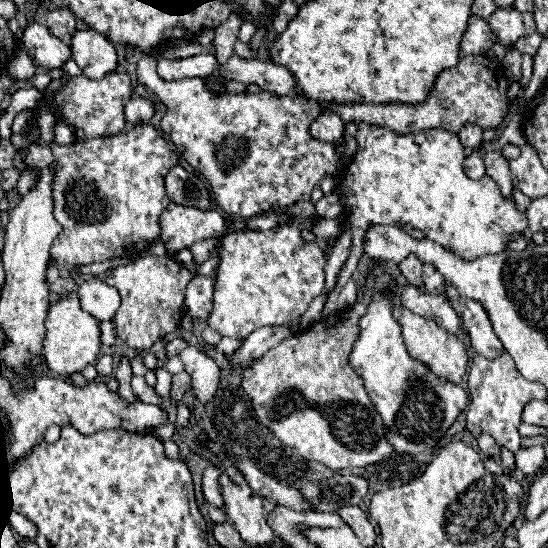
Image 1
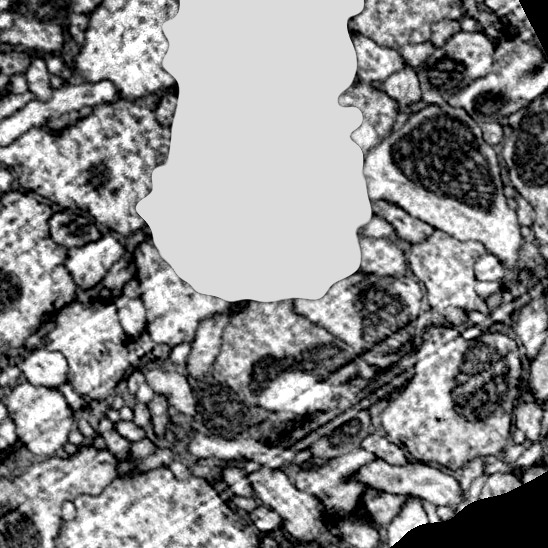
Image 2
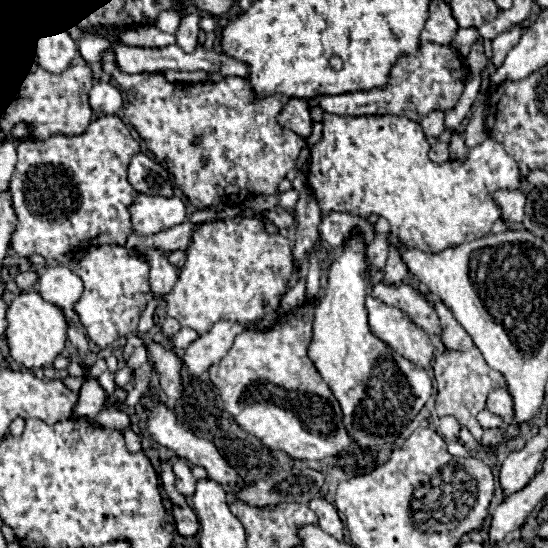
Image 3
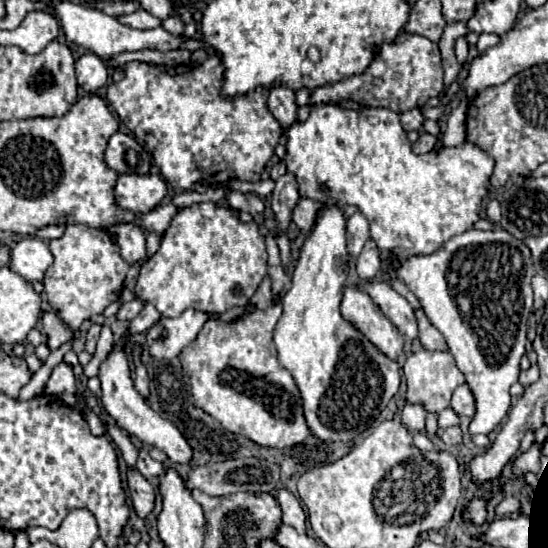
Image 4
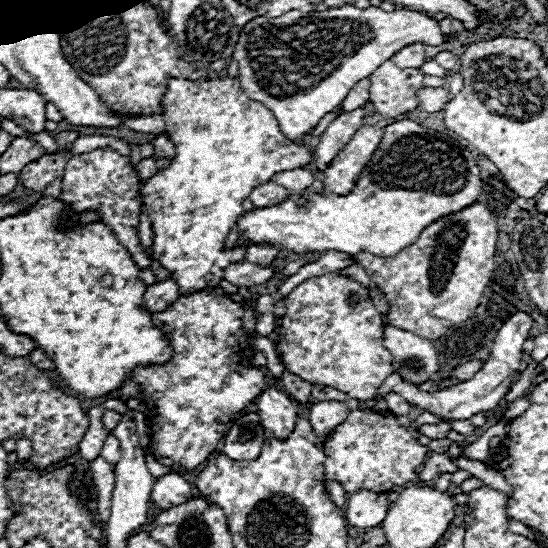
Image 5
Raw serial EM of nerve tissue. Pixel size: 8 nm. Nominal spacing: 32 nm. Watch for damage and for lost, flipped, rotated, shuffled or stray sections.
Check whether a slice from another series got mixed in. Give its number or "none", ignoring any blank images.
none

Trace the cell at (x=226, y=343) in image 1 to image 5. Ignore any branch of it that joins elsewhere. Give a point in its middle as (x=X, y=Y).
(x=459, y=401)

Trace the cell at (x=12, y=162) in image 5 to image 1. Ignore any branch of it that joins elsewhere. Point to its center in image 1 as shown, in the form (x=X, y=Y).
(x=508, y=25)

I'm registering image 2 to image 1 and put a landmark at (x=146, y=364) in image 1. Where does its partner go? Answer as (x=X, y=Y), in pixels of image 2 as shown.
(x=118, y=405)

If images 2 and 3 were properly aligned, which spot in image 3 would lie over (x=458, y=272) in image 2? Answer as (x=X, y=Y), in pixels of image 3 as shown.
(x=473, y=393)

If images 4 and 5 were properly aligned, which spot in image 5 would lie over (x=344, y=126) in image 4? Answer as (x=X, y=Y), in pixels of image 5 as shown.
(x=168, y=232)

